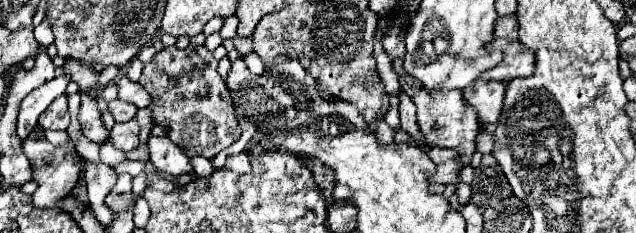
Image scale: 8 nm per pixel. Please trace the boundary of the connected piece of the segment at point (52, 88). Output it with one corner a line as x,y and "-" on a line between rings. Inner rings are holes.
62,72
54,80
46,82
44,86
32,90
22,104
20,104
20,114
18,114
18,138
28,138
32,128
38,124
38,116
52,104
52,100
60,94
66,94
66,86
70,82
70,74

